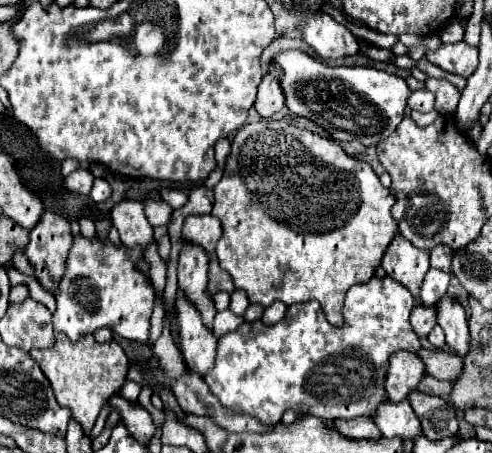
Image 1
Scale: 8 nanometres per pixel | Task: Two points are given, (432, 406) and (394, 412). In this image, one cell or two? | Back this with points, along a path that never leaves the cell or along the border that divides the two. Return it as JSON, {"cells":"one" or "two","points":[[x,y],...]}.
{"cells":"two","points":[[407,400],[410,402],[410,405],[412,406],[413,414],[415,414],[417,420],[420,420],[423,429],[423,435]]}

